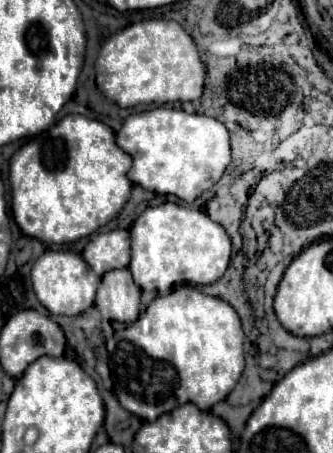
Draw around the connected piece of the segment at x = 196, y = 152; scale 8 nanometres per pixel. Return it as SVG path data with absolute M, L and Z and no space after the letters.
M151 108L131 114L117 132L117 144L133 158L127 174L133 184L157 194L173 194L185 202L193 202L211 188L231 162L229 132L219 120L175 108Z

